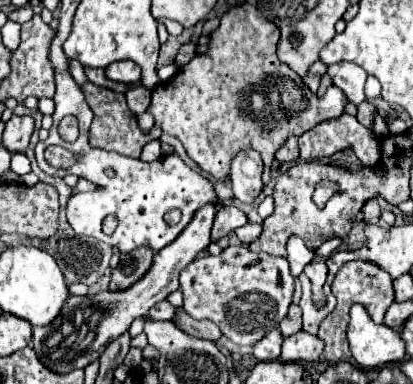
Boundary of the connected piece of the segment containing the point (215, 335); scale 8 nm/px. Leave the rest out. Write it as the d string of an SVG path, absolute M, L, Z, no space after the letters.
M182 308L176 310L176 316L174 316L174 322L178 324L180 330L188 332L190 336L196 336L196 338L202 338L202 340L210 340L210 342L218 342L222 332L218 330L218 326L210 320L190 320L190 316L186 316L186 312L182 312Z

